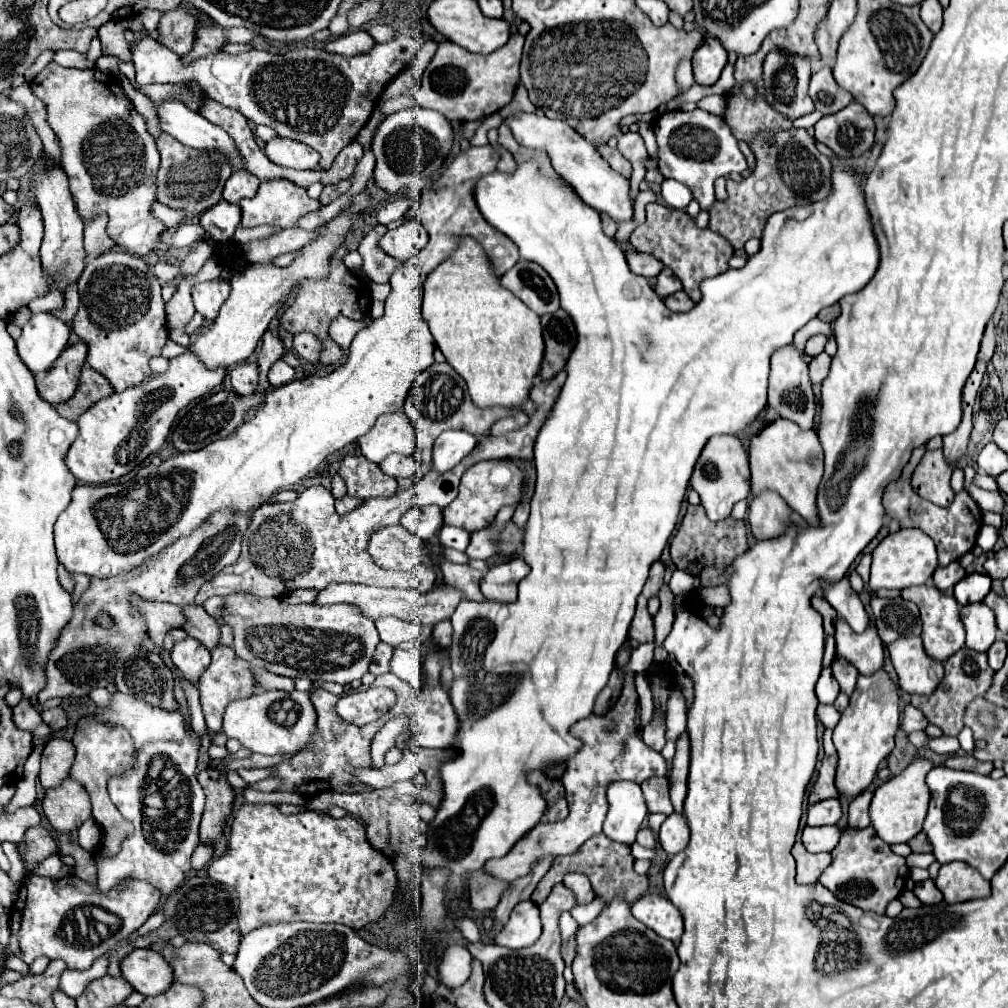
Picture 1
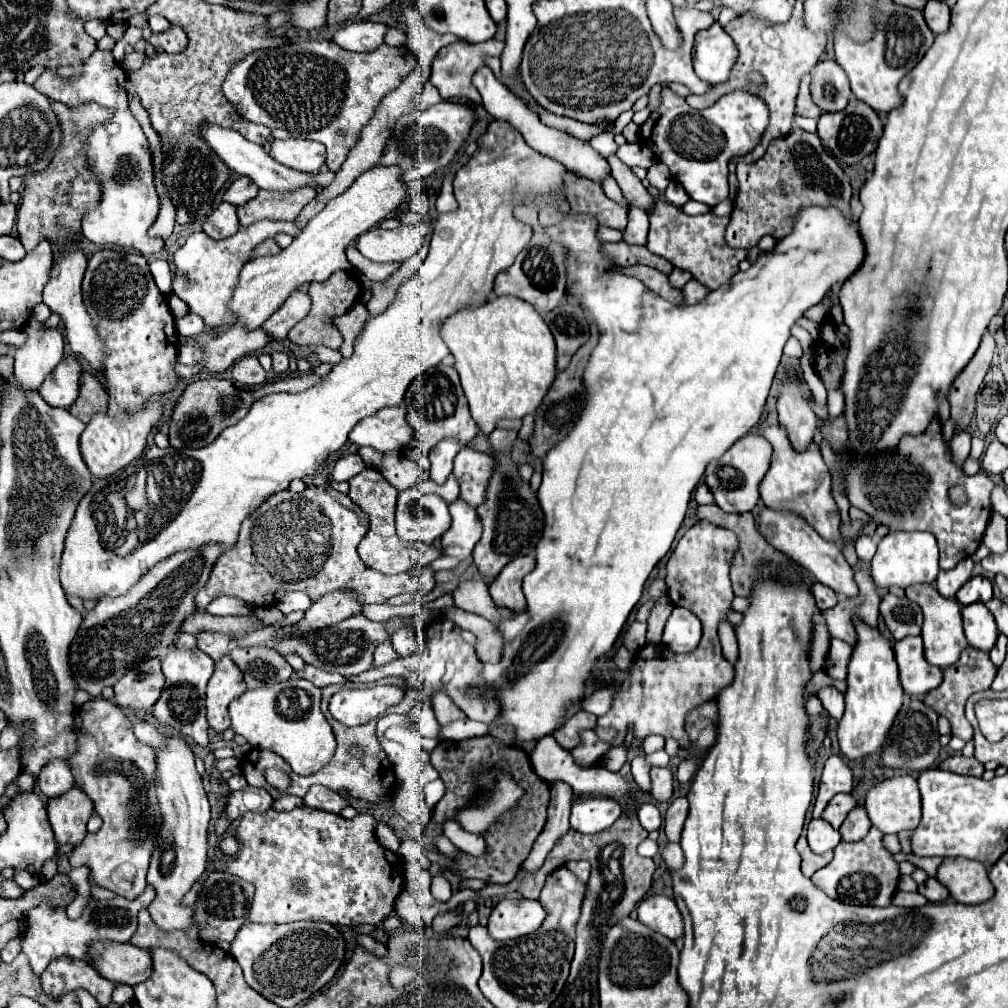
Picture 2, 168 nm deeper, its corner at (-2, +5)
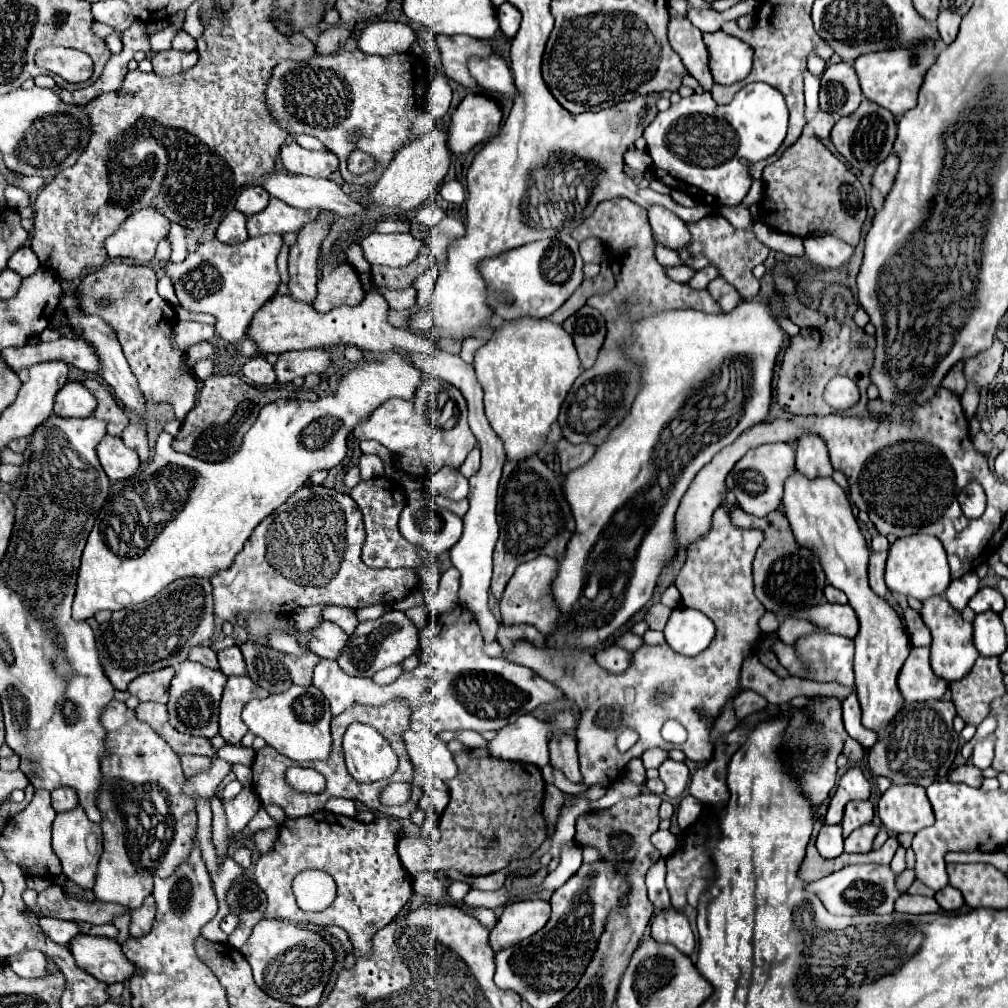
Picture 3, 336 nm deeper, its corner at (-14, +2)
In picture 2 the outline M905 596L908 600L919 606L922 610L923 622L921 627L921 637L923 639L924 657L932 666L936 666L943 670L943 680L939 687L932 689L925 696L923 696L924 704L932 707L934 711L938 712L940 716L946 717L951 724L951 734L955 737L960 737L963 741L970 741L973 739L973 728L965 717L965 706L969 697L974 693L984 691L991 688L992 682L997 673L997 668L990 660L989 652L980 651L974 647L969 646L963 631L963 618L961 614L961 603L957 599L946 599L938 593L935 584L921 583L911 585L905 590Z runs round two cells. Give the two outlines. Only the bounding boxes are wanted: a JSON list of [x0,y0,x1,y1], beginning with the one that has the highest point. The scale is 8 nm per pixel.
[[905,583,969,670],[922,646,997,742]]

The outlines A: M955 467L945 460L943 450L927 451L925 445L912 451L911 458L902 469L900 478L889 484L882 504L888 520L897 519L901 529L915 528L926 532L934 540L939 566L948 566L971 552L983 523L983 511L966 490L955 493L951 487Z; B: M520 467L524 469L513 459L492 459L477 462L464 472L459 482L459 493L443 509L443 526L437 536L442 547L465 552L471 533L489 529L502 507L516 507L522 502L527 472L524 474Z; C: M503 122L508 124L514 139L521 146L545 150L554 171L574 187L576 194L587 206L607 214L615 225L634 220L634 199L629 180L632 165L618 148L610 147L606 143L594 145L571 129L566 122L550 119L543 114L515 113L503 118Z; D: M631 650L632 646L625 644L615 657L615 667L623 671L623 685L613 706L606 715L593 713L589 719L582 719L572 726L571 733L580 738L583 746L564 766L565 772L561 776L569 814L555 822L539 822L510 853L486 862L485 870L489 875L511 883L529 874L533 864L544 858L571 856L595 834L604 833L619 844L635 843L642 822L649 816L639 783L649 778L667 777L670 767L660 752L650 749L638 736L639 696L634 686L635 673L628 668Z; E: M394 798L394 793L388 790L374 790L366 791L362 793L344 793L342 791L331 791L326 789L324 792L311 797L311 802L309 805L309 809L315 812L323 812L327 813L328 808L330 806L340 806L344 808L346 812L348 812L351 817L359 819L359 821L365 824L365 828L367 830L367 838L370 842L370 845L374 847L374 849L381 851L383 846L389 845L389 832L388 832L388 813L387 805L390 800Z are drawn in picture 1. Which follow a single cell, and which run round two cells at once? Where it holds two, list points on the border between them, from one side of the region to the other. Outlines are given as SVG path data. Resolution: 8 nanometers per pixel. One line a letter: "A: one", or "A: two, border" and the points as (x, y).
A: two, border (927, 451), (912, 472), (911, 487), (926, 500), (941, 506), (947, 506), (955, 493)
B: two, border (443, 525), (457, 526), (470, 533)
C: two, border (595, 145), (598, 153), (614, 169), (628, 179)
D: two, border (638, 783), (616, 780), (606, 788), (608, 807), (602, 823), (602, 832)
E: one

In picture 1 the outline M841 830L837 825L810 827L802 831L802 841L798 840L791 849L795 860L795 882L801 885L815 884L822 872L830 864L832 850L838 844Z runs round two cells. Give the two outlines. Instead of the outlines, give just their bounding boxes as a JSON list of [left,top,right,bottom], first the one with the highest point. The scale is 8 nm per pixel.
[[802,825,841,853],[791,840,831,885]]

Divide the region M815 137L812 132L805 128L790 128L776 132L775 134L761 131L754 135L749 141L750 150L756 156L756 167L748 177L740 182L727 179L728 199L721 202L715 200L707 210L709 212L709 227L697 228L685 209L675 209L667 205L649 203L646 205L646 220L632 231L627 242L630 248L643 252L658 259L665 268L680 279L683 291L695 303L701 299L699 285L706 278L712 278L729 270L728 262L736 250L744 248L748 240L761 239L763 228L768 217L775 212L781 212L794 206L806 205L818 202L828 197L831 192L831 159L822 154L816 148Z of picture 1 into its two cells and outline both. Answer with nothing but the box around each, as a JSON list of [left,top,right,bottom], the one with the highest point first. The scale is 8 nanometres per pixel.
[[707,128,832,250],[627,203,735,303]]

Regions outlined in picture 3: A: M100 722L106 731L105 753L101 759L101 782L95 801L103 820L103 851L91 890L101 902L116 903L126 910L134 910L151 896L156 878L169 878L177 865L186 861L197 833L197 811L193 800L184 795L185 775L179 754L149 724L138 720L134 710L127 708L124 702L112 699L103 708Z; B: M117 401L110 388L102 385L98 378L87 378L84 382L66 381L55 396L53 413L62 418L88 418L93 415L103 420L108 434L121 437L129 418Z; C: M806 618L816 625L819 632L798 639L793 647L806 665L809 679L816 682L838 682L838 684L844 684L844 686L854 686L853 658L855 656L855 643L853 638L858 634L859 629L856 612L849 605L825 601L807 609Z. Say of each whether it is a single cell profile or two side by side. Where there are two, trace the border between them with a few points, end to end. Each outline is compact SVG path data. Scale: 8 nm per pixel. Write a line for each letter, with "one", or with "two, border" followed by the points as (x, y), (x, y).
A: one
B: two, border (83, 382), (83, 385), (96, 401), (93, 414)
C: two, border (819, 631), (825, 630), (852, 639)

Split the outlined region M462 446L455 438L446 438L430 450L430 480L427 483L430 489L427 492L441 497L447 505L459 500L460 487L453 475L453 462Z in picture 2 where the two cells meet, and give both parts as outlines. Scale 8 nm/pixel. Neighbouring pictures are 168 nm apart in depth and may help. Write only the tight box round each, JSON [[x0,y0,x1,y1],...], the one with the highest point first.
[[429,438,462,485],[427,474,460,505]]

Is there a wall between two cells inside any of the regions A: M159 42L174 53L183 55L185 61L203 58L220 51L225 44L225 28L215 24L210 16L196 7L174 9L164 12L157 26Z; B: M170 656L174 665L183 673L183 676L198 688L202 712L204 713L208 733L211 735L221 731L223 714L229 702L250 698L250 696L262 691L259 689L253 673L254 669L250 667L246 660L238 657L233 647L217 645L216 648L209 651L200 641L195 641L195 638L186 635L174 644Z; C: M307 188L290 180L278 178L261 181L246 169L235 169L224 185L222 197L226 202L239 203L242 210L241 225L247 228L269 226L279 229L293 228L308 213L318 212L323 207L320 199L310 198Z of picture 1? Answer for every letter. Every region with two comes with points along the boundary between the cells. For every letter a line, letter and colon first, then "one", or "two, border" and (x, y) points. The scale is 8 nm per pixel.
A: two, border (214, 24), (203, 24), (197, 30), (191, 49), (183, 55)
B: two, border (211, 651), (209, 663), (195, 685)
C: two, border (261, 181), (255, 194), (243, 198), (239, 203)

